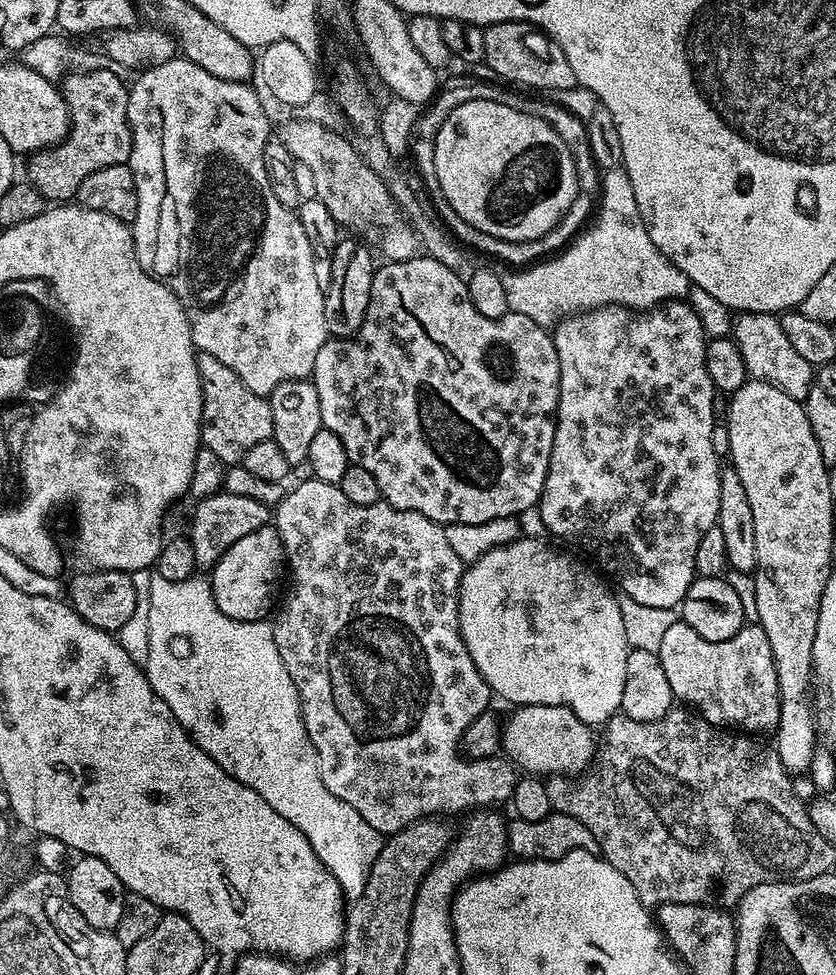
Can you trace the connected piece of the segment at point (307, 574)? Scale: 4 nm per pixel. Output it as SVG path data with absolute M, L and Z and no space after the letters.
M315 478L307 479L302 481L297 488L289 487L282 499L280 499L279 504L275 505L274 508L274 527L280 536L280 543L284 546L287 571L292 571L292 593L289 594L288 601L281 606L280 613L278 613L279 608L275 613L275 616L277 616L272 624L272 629L274 630L274 643L278 646L278 654L282 654L282 662L286 666L290 678L294 678L294 686L298 690L300 713L304 719L306 734L316 751L316 757L320 763L322 782L326 786L326 790L330 790L330 794L334 794L334 798L338 798L342 802L350 802L350 806L354 806L354 810L358 810L358 814L362 814L362 818L366 818L366 822L370 822L370 826L374 826L374 830L378 830L381 834L401 832L406 826L416 823L417 820L432 818L437 814L444 814L440 812L460 812L463 808L468 808L467 810L484 810L489 806L500 806L496 804L507 805L514 794L514 786L518 779L517 769L508 762L496 764L496 755L480 759L465 758L461 755L461 737L464 735L465 726L471 723L478 713L478 708L477 706L475 707L476 684L479 685L481 683L480 669L474 666L472 652L464 645L464 634L460 626L460 590L464 579L465 561L460 560L458 554L454 554L453 548L450 547L450 541L446 539L444 528L441 525L435 524L430 518L426 518L417 512L398 510L393 504L387 502L371 504L370 506L357 506L355 502L350 502L350 498L346 498L346 494L342 494L339 484L327 484Z

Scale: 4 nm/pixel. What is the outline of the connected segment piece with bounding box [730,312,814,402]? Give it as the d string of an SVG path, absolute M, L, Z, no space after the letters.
M742 312L735 319L736 325L730 331L730 336L736 341L742 354L742 362L746 362L749 377L778 386L778 390L790 394L790 398L803 402L814 386L814 366L794 351L793 344L786 339L779 319L770 312Z

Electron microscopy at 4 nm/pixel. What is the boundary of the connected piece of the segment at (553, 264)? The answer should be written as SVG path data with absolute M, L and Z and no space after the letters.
M623 167L609 168L603 173L598 193L598 211L591 226L585 227L578 238L573 239L559 254L519 270L505 271L502 275L502 287L506 289L509 312L517 312L533 320L535 324L545 326L555 325L558 318L605 306L651 310L670 300L684 300L690 291L686 274L682 274L682 270L678 270L678 266L674 266L674 262L670 262L660 253L658 246L654 246L644 214L634 198L634 186L630 186L630 178Z

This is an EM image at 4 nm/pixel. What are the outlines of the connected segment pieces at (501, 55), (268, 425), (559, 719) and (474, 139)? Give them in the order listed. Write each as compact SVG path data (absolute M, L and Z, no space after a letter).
M523 20L498 22L484 28L484 37L486 50L483 63L488 64L490 71L497 72L501 76L497 76L501 81L512 86L523 86L528 90L545 88L548 94L577 87L574 70L570 70L570 62L566 62L566 54L562 54L562 50L552 41L551 36L539 30L534 31L533 25Z
M197 351L196 365L198 378L202 382L200 443L214 450L225 466L239 465L250 446L272 439L274 418L270 414L268 397L254 394L254 390L250 390L250 386L246 386L246 382L230 370L230 366L218 362L214 354Z
M528 702L517 708L520 709L503 725L502 741L503 755L511 758L517 769L547 778L580 774L588 763L588 767L593 763L593 729L573 709L543 702Z
M471 100L455 108L438 130L432 165L438 173L438 190L454 206L454 214L494 238L542 238L578 200L580 183L566 142L542 118L522 114L514 106L502 106L502 102Z

